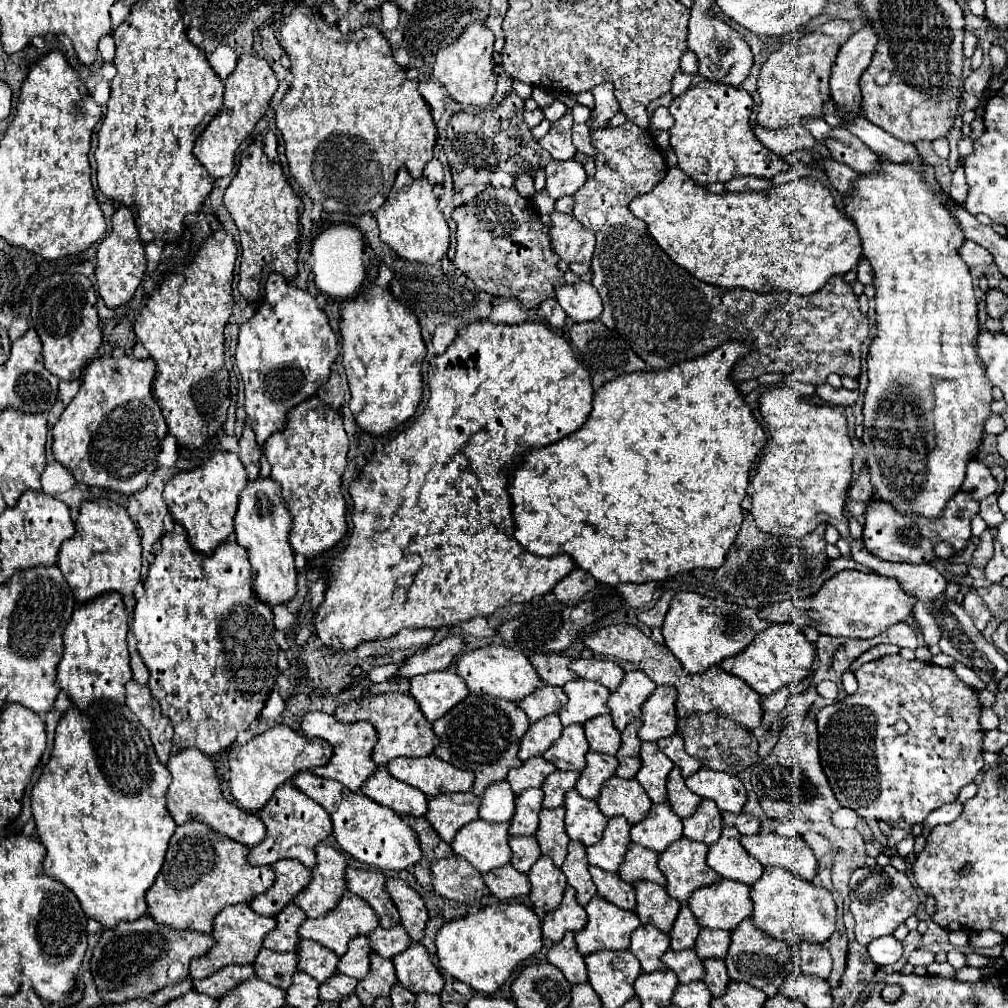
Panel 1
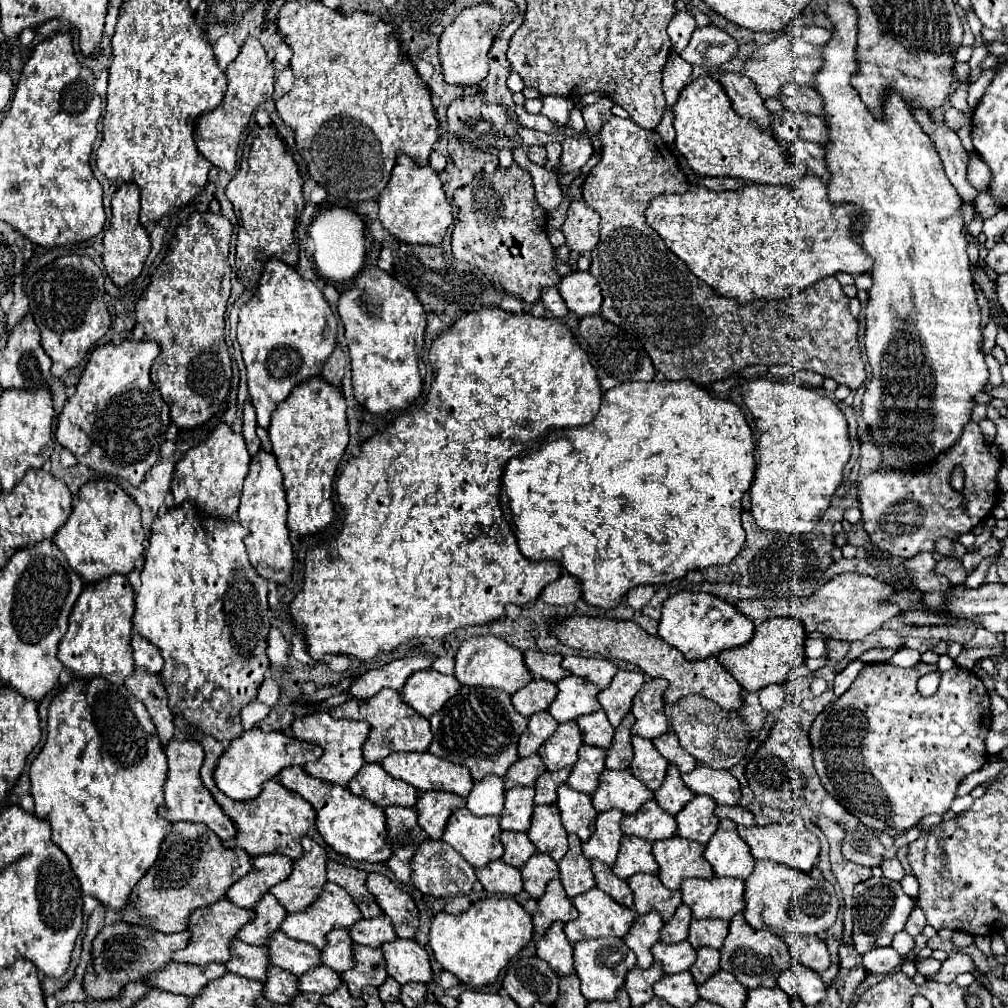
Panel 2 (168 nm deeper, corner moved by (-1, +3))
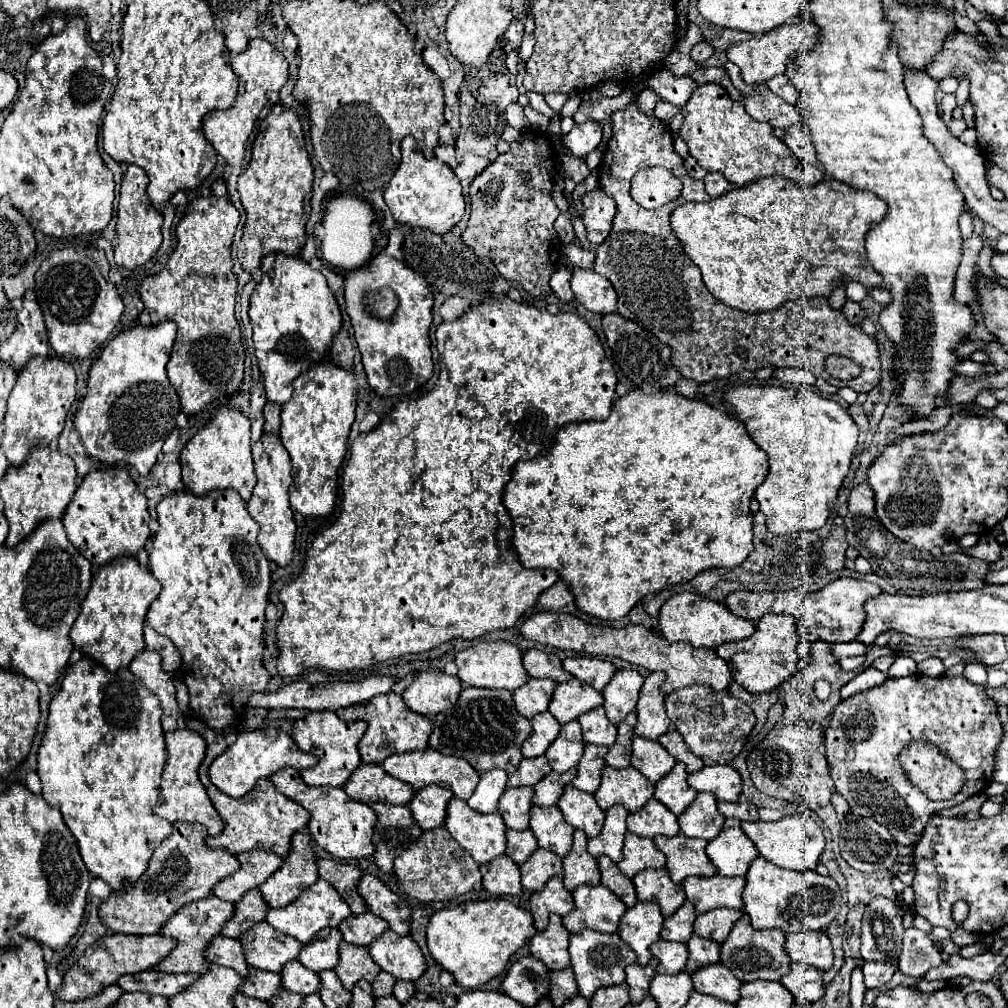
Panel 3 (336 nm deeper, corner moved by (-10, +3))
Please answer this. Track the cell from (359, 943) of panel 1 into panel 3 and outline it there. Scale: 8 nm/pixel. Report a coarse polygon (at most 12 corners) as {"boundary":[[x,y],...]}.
{"boundary":[[338,929],[302,945],[298,961],[324,971],[336,967]]}

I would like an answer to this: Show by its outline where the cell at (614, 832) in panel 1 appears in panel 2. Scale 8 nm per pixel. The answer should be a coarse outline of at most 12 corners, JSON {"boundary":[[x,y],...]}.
{"boundary":[[619,809],[599,813],[583,843],[587,859],[615,865],[623,837]]}

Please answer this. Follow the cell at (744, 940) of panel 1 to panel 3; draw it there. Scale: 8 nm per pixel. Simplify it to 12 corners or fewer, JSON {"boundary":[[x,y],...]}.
{"boundary":[[742,915],[720,963],[742,983],[780,981],[790,969],[784,931]]}

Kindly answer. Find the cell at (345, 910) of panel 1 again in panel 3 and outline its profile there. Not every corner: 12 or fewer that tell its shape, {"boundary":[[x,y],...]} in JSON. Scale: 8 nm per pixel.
{"boundary":[[318,879],[296,901],[268,909],[266,923],[312,941],[352,911]]}

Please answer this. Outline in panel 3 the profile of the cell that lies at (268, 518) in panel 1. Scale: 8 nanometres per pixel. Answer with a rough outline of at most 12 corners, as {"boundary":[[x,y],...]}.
{"boundary":[[280,437],[252,445],[258,483],[248,513],[276,565],[292,561],[294,485]]}

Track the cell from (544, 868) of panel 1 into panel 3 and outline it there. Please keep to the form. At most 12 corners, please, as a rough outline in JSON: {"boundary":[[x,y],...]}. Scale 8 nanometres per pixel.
{"boundary":[[536,849],[520,865],[522,887],[542,889],[562,875],[562,859]]}

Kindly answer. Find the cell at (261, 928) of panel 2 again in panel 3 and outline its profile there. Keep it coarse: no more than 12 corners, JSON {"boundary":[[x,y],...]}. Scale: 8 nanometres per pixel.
{"boundary":[[248,889],[234,903],[234,915],[220,935],[238,937],[264,921],[268,907],[258,889]]}

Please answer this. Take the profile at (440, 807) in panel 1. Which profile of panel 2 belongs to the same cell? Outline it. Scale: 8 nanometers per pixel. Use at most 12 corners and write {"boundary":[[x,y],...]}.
{"boundary":[[423,791],[419,825],[439,841],[453,809],[465,799],[449,791]]}

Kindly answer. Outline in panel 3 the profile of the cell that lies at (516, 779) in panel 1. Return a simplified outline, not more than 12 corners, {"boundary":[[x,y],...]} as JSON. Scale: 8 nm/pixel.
{"boundary":[[544,755],[522,759],[508,787],[534,787],[552,769]]}

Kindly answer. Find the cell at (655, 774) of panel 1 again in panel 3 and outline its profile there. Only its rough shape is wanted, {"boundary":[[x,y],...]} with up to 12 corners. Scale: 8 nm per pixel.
{"boundary":[[632,737],[632,767],[650,783],[676,759],[658,743]]}

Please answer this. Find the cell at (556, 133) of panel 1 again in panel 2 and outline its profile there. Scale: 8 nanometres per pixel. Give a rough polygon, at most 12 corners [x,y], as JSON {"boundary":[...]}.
{"boundary":[[547,143],[547,165],[553,171],[559,163],[559,153],[563,151],[561,143]]}

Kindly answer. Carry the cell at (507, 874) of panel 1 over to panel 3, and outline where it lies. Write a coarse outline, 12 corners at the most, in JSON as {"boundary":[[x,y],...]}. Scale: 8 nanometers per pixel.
{"boundary":[[500,855],[480,865],[490,895],[520,895],[520,869]]}

